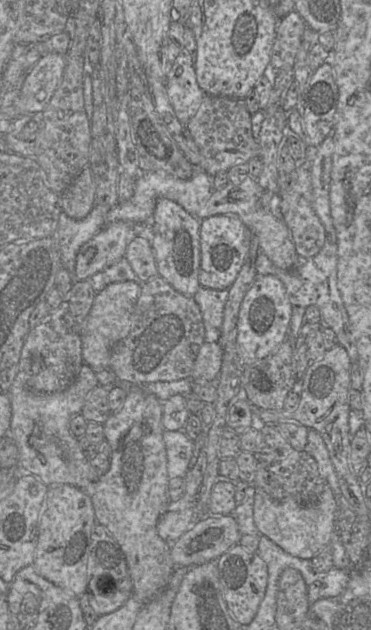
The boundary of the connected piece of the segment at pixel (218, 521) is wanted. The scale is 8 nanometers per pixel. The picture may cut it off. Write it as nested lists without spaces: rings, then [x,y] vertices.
[[[199,515],[190,529],[171,545],[174,570],[215,561],[239,544],[240,537],[232,515]]]

